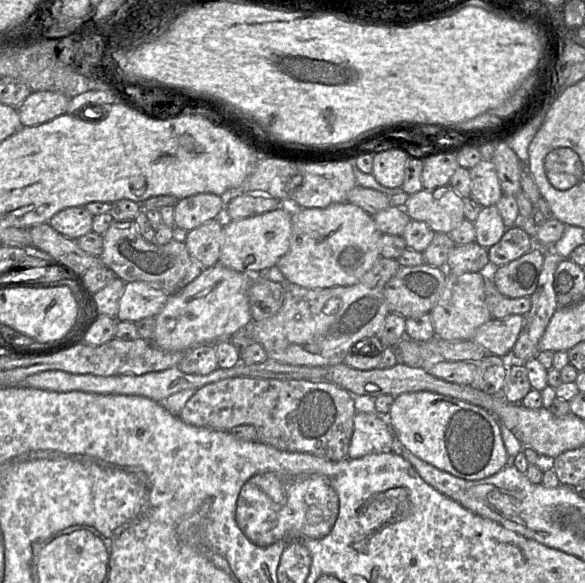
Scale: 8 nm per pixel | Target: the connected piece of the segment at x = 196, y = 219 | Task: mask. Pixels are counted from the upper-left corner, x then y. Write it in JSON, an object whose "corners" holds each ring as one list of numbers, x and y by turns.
{"corners":[[199,193,178,200,174,206,175,226,189,232,210,220,222,218,226,199,213,193]]}

